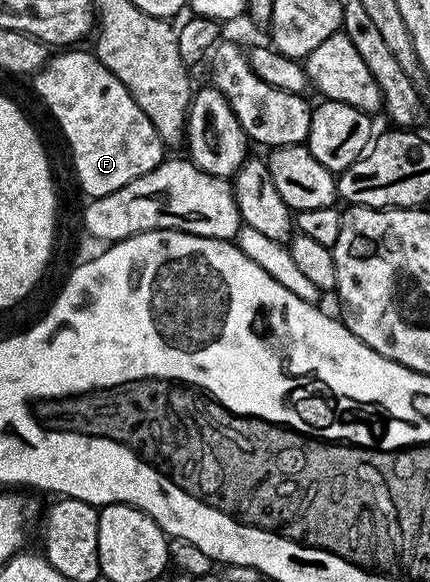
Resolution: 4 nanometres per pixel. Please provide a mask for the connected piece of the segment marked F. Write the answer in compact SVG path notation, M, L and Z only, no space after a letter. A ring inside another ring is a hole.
M72 47L49 56L47 63L39 73L31 78L36 93L48 104L50 112L56 116L64 137L68 140L68 149L72 152L72 165L76 168L76 181L85 193L85 198L105 197L154 171L166 159L166 146L154 123L146 119L142 107L134 103L130 91L112 74L91 52L83 53L80 47Z

